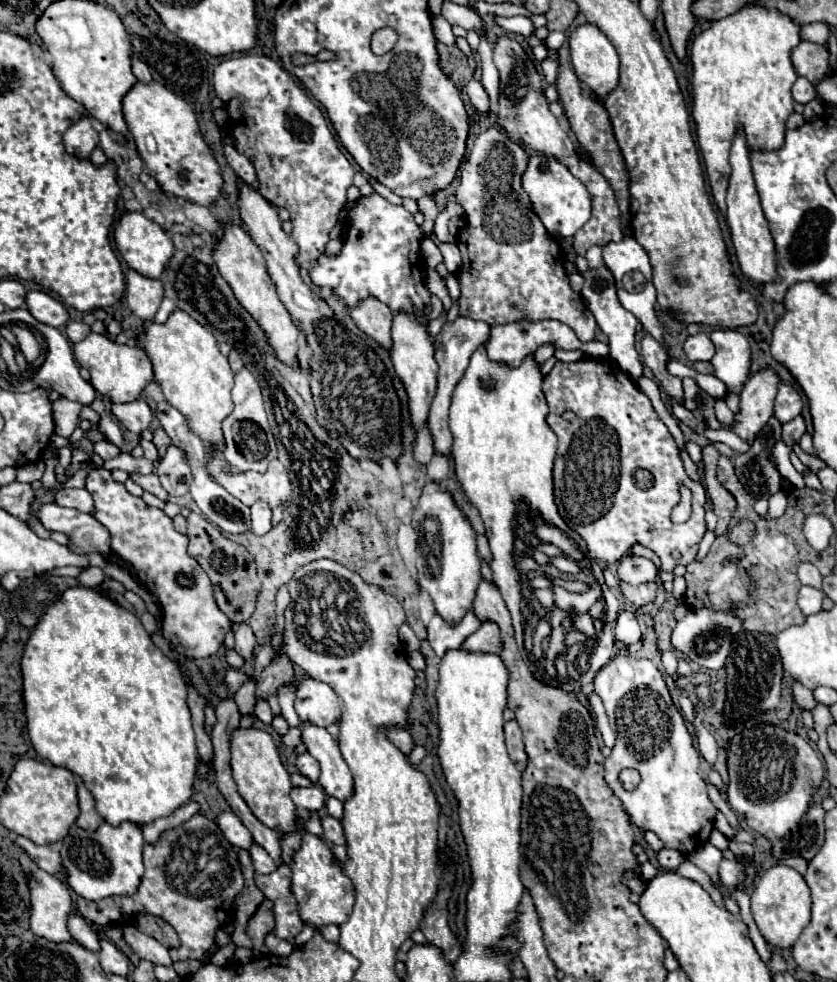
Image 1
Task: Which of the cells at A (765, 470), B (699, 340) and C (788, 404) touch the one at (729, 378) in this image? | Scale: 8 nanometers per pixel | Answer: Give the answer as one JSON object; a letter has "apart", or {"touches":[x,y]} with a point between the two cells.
{"A":"apart","B":{"touches":[713,345]},"C":"apart"}

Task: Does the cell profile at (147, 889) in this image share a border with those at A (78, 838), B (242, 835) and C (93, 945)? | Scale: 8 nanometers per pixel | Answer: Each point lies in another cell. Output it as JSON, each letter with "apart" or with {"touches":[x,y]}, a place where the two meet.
{"A":{"touches":[120,895]},"B":{"touches":[225,836]},"C":{"touches":[83,916]}}

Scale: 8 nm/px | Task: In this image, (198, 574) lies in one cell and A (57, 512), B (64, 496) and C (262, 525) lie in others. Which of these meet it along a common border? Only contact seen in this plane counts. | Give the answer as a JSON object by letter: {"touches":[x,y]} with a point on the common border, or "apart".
{"A":{"touches":[107,530]},"B":{"touches":[92,498]},"C":"apart"}

